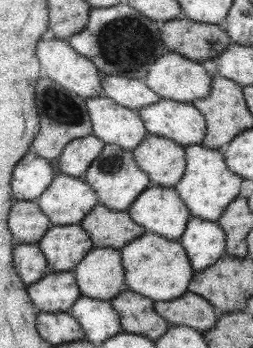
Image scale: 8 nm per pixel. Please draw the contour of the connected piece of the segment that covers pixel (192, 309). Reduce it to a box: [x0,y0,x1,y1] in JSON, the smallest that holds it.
[153,292,217,332]

